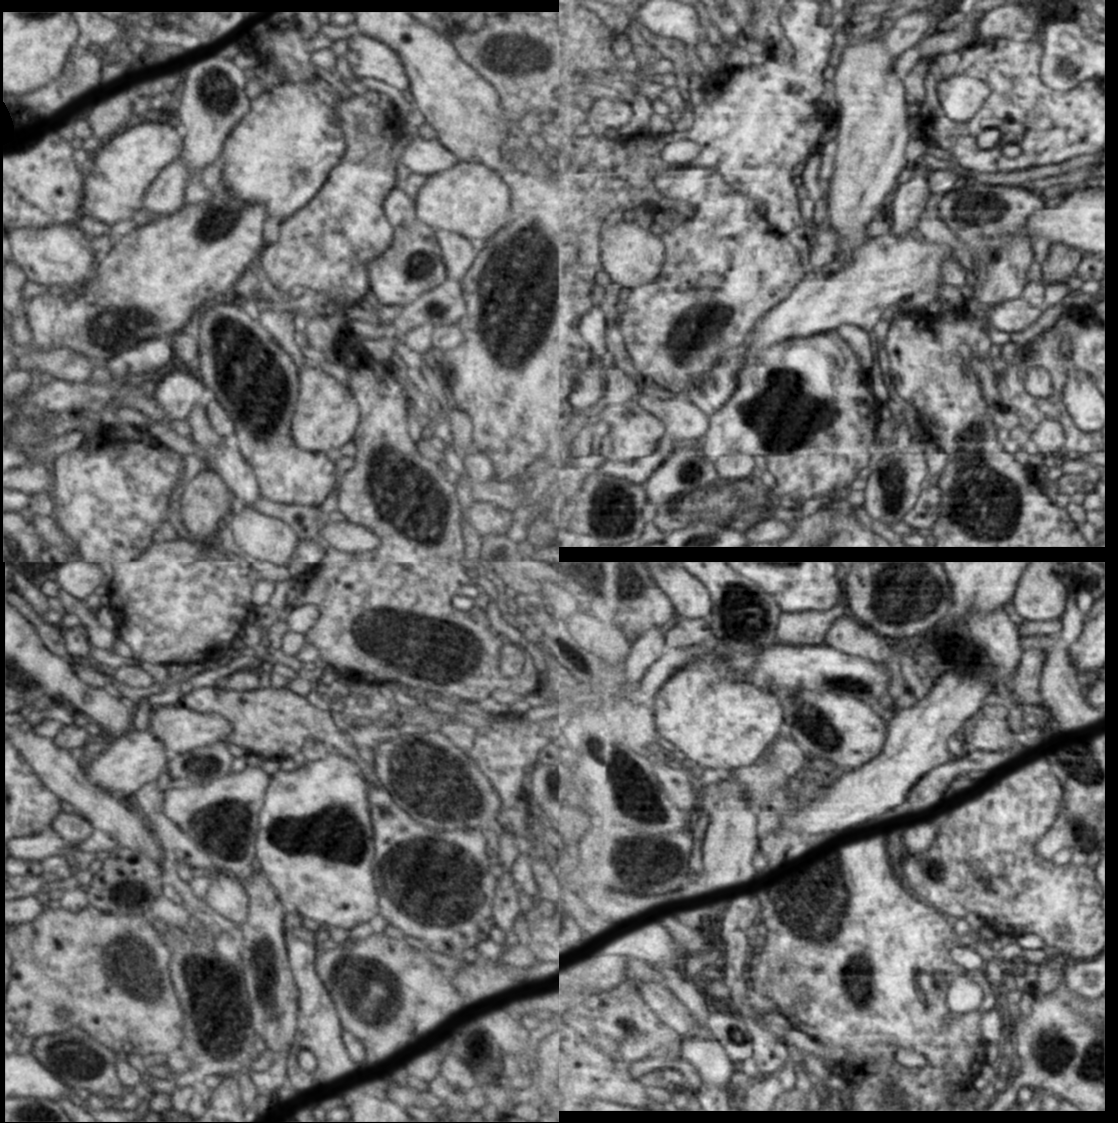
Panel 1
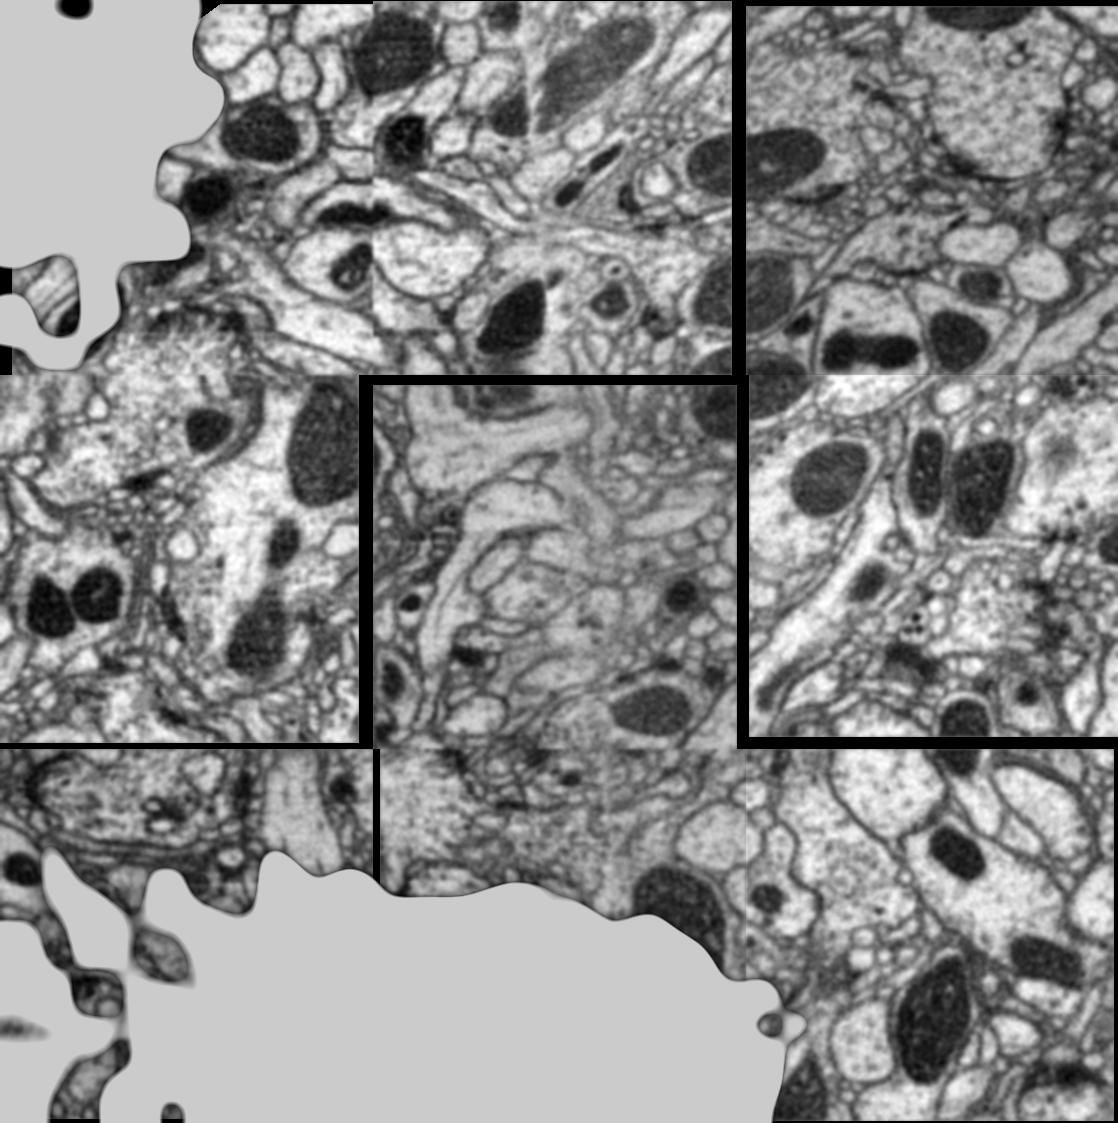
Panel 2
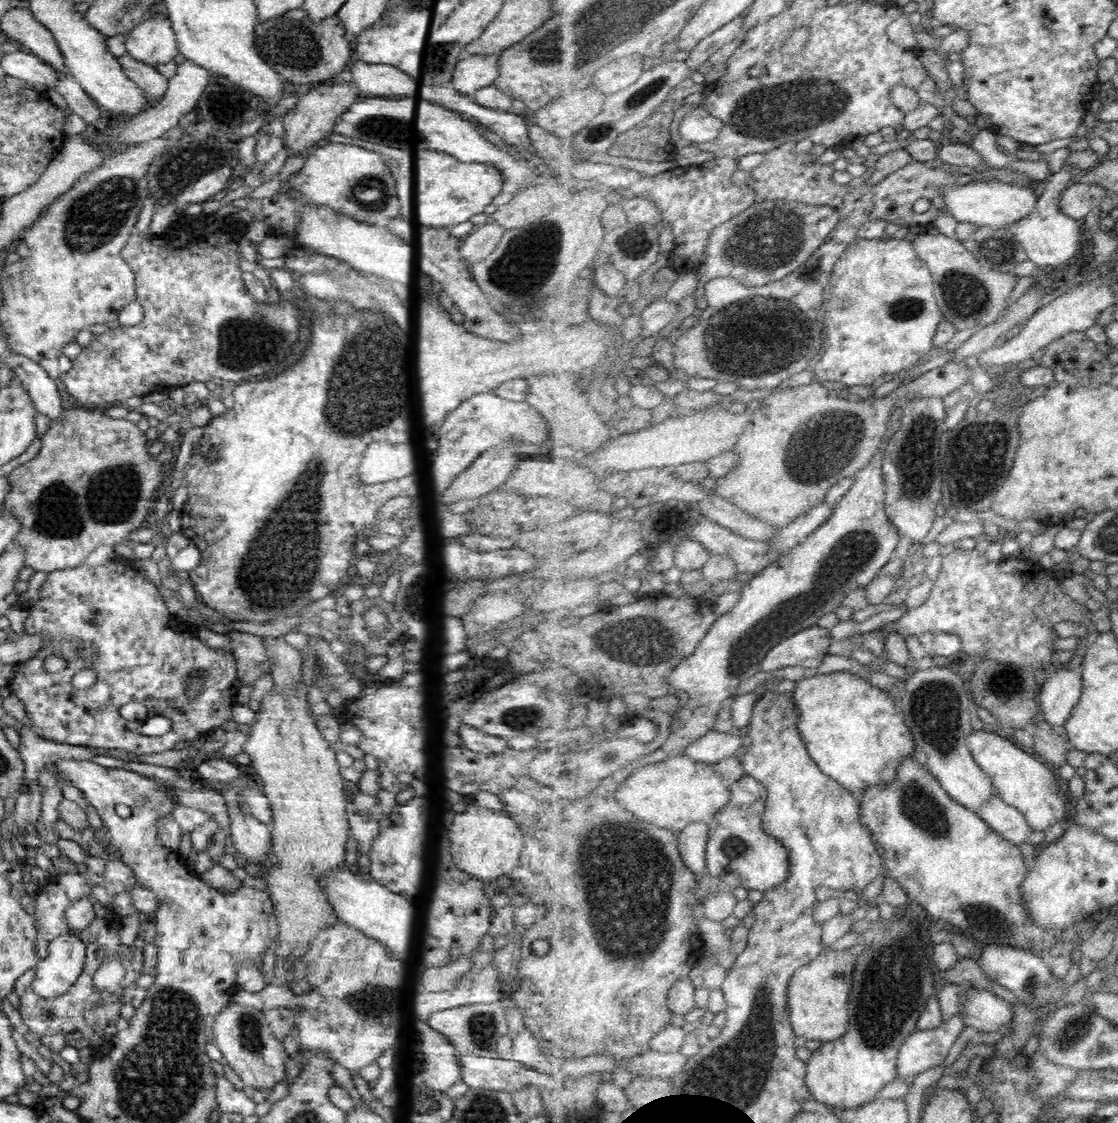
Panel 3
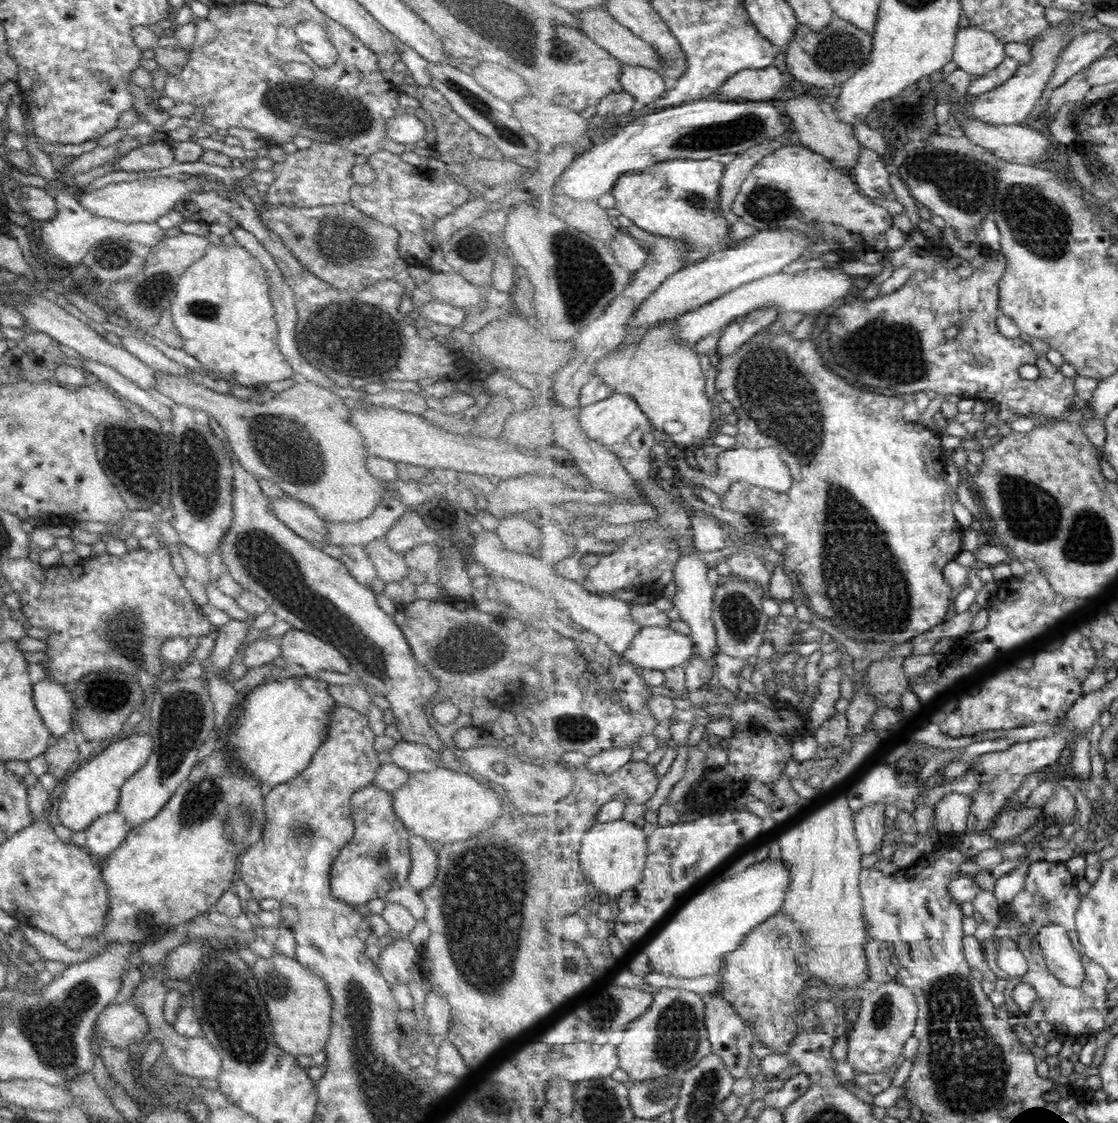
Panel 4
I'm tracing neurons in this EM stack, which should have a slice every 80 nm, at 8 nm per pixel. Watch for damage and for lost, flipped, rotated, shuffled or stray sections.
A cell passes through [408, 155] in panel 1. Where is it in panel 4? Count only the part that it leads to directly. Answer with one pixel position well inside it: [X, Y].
[412, 758]

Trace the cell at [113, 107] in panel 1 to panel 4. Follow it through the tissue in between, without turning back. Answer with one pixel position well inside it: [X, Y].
[62, 752]

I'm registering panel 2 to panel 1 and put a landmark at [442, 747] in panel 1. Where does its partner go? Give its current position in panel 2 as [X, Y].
[723, 260]

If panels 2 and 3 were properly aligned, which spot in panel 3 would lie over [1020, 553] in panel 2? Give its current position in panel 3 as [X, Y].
[1006, 535]

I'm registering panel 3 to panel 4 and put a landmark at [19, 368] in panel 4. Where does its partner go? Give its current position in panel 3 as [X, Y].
[1097, 366]

